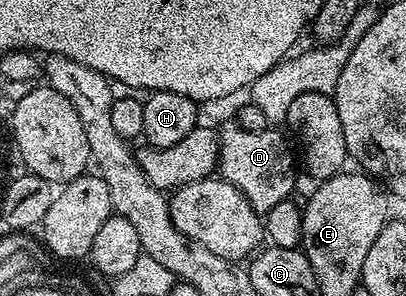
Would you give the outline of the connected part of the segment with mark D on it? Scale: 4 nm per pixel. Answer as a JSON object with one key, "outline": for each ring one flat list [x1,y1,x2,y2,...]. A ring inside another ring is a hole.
{"outline":[[223,124,218,133,217,172,220,174,221,180,232,183,232,187,236,187,246,196,248,203,252,203,252,207,259,215,268,214,272,211,272,207,280,204,281,201,287,200,291,196,290,192,294,189,295,154,293,153,294,157,290,154,290,145,277,133,279,132,277,128,263,127,264,129,245,129,244,126,236,124]]}

